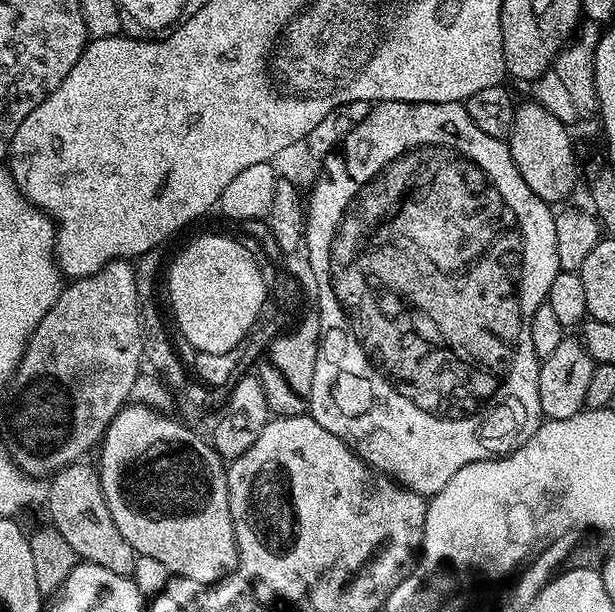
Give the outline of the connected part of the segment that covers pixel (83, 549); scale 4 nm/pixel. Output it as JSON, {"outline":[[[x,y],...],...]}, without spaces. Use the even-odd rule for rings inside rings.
{"outline":[[[80,460],[50,475],[45,510],[51,513],[50,525],[55,526],[57,532],[61,532],[61,536],[65,536],[65,541],[73,547],[76,559],[101,564],[101,568],[109,568],[109,572],[131,575],[135,550],[129,540],[117,532],[113,516],[109,516],[99,483],[99,472],[92,463],[90,466],[87,460]]]}

